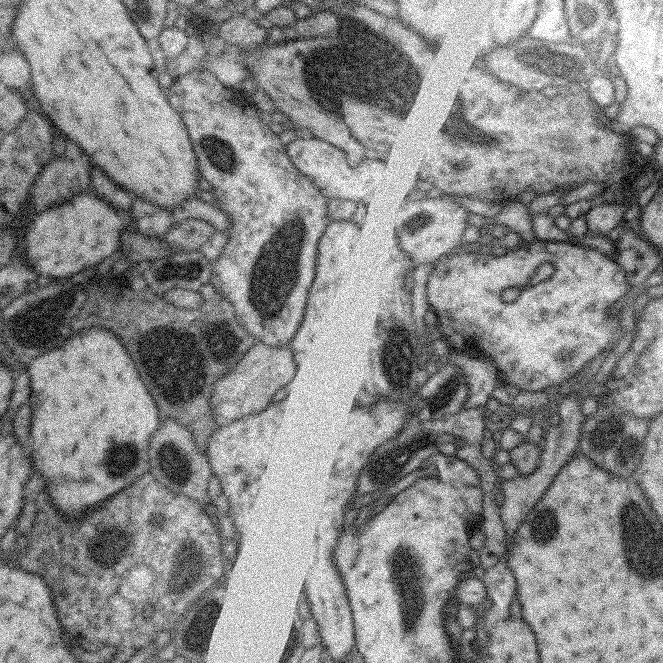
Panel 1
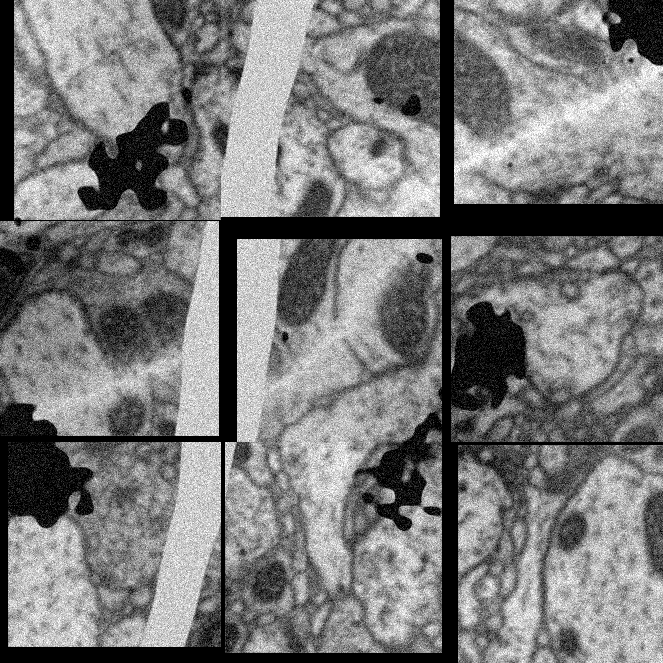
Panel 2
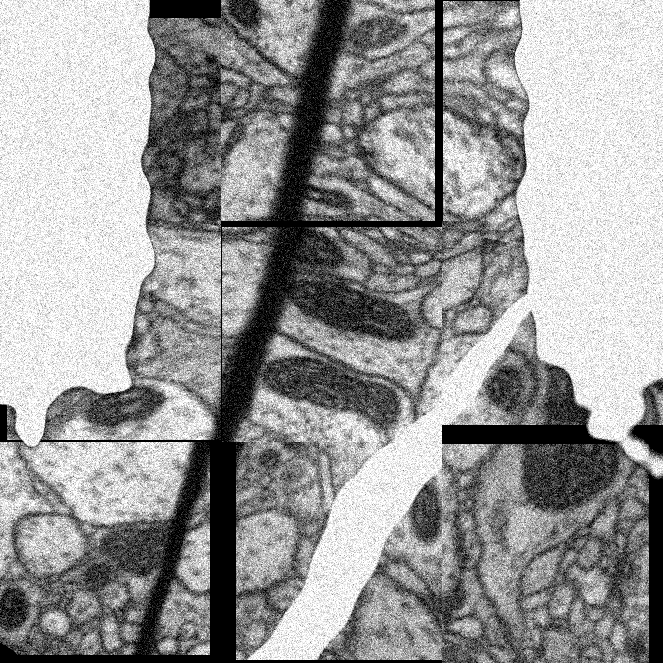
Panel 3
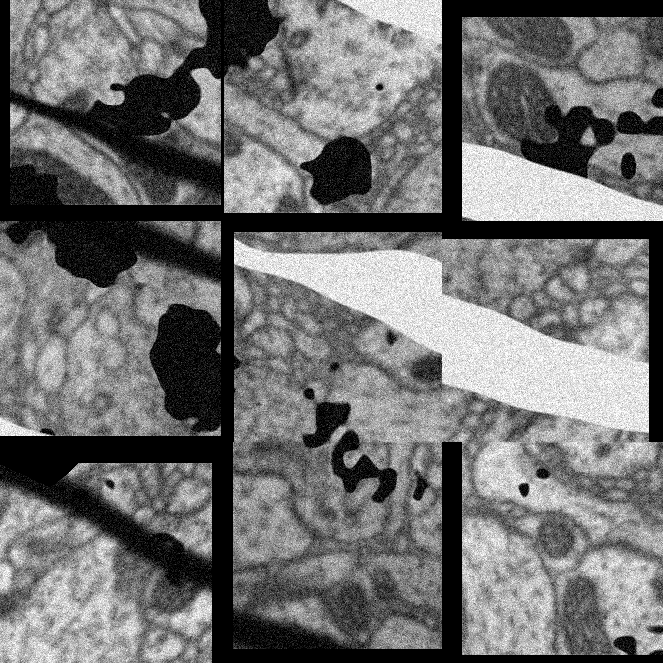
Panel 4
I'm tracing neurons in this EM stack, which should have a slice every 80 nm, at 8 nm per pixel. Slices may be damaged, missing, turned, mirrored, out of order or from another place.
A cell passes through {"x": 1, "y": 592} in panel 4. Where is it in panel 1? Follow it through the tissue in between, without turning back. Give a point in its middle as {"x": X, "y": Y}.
{"x": 550, "y": 27}

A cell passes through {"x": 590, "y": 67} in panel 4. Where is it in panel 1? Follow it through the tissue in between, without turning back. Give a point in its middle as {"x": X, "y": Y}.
{"x": 250, "y": 388}

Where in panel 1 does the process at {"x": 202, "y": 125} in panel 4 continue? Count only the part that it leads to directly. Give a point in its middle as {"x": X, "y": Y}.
{"x": 64, "y": 245}

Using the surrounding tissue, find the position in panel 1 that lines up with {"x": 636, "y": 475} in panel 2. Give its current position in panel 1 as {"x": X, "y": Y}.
{"x": 606, "y": 468}

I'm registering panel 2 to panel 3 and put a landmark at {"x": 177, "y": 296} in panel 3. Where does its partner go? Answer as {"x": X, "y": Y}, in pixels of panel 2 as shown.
{"x": 297, "y": 446}

